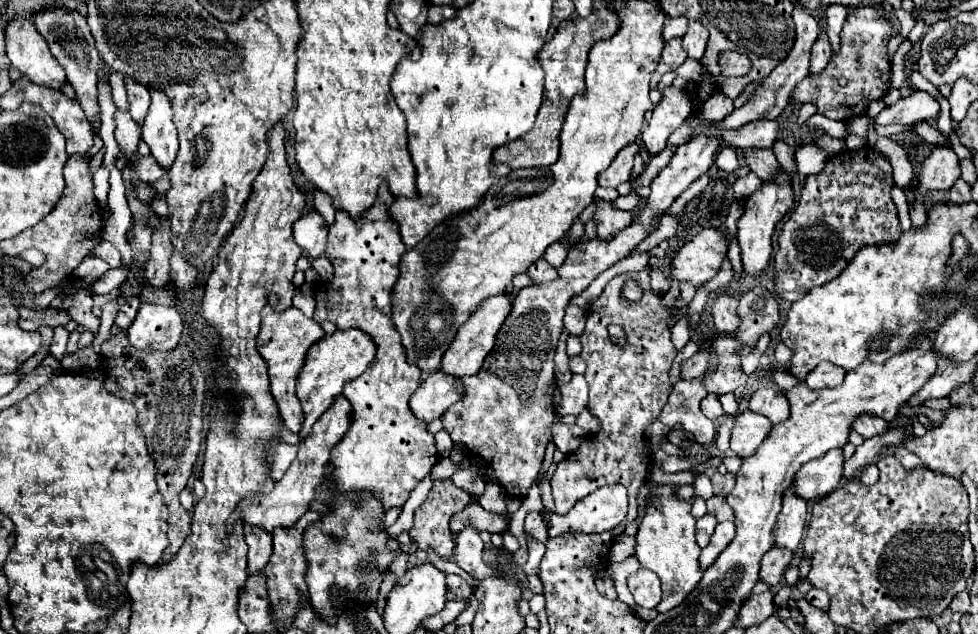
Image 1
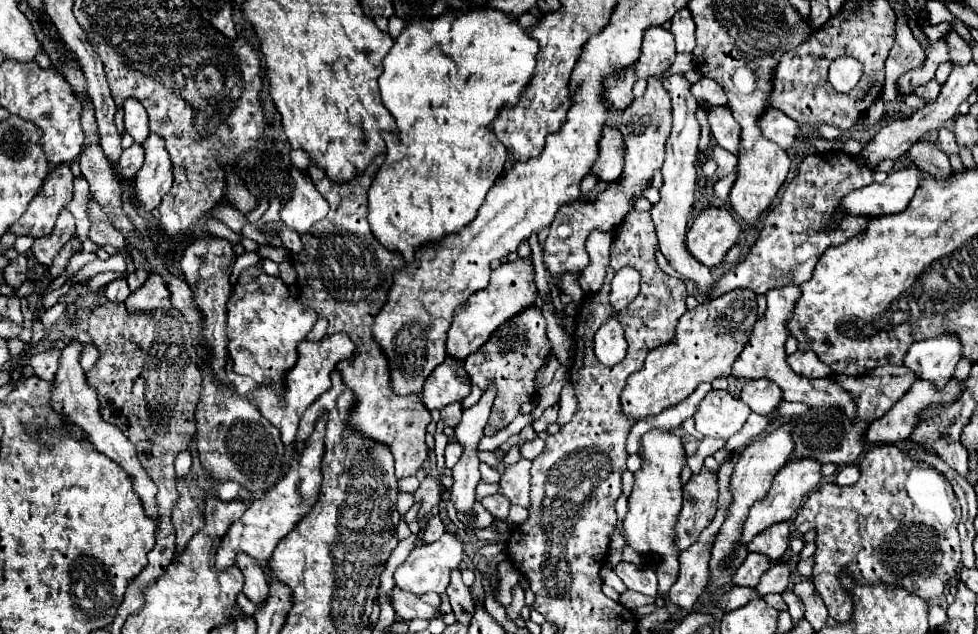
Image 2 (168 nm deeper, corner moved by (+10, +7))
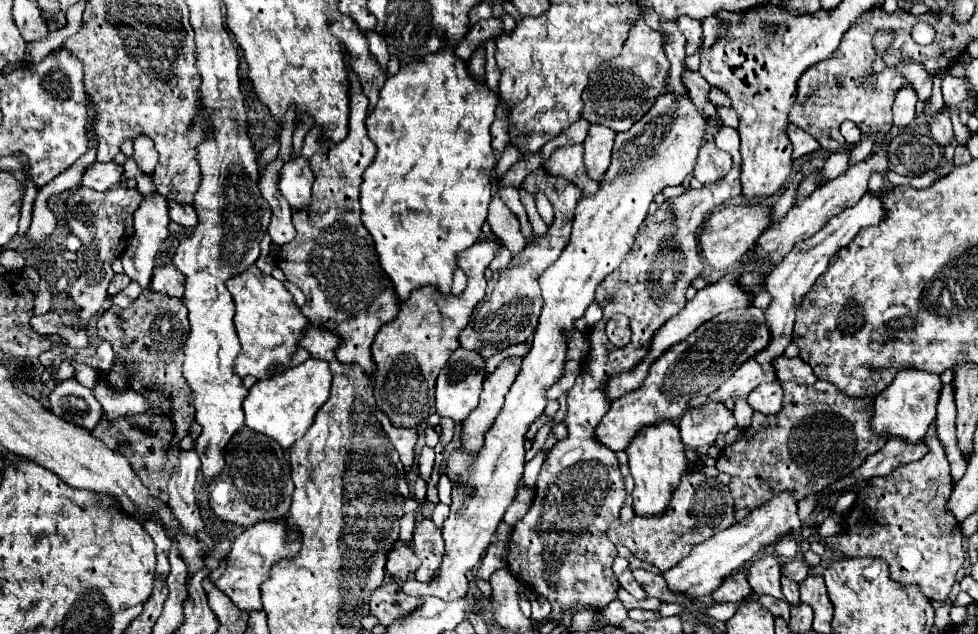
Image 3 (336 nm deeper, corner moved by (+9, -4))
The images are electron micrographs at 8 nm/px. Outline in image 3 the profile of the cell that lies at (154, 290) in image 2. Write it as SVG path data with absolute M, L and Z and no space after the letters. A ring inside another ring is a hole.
M167 264L163 268L155 268L149 290L171 298L183 298L183 282L183 274L173 264Z

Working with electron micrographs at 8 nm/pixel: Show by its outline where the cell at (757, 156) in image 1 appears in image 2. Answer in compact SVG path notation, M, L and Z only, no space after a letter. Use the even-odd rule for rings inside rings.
M700 103L700 109L708 113L708 123L714 141L736 155L740 141L740 125L732 119L732 111L728 107L714 107L708 103Z

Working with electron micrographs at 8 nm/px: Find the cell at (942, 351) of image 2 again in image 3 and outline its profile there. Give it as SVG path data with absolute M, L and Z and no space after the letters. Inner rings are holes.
M903 368L899 376L885 388L879 396L875 396L875 414L871 418L871 426L877 434L901 436L907 442L917 442L923 438L935 420L935 406L939 402L939 388L943 386L939 374L919 372L917 368Z

